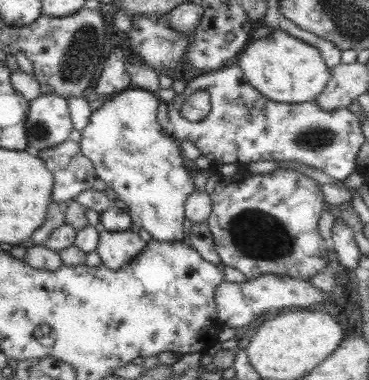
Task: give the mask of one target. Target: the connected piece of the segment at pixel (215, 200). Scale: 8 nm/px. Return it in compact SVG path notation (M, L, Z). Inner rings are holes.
M284 167L263 174L254 174L251 171L241 174L237 171L229 176L221 175L210 198L212 211L206 223L212 232L215 250L221 263L240 270L245 278L252 279L258 274L273 273L310 280L334 263L333 256L317 228L325 206L325 196L319 182L307 174Z

